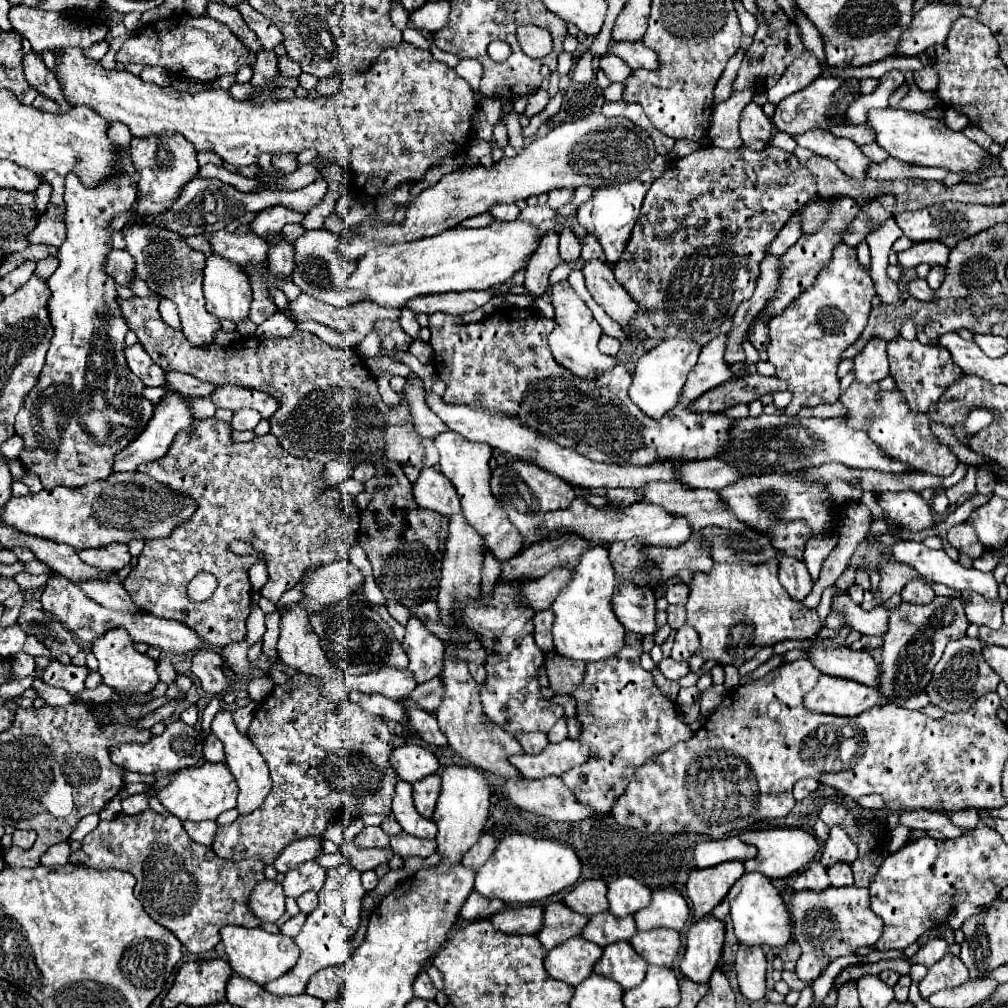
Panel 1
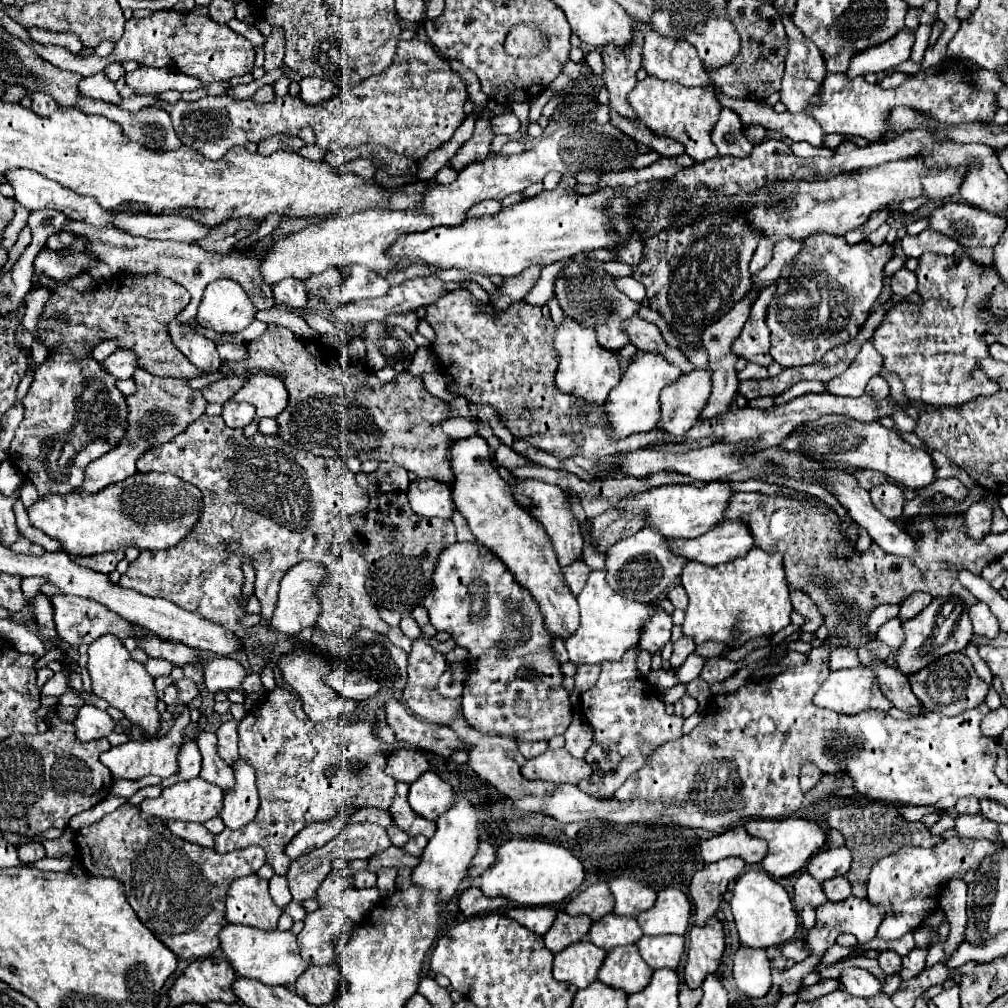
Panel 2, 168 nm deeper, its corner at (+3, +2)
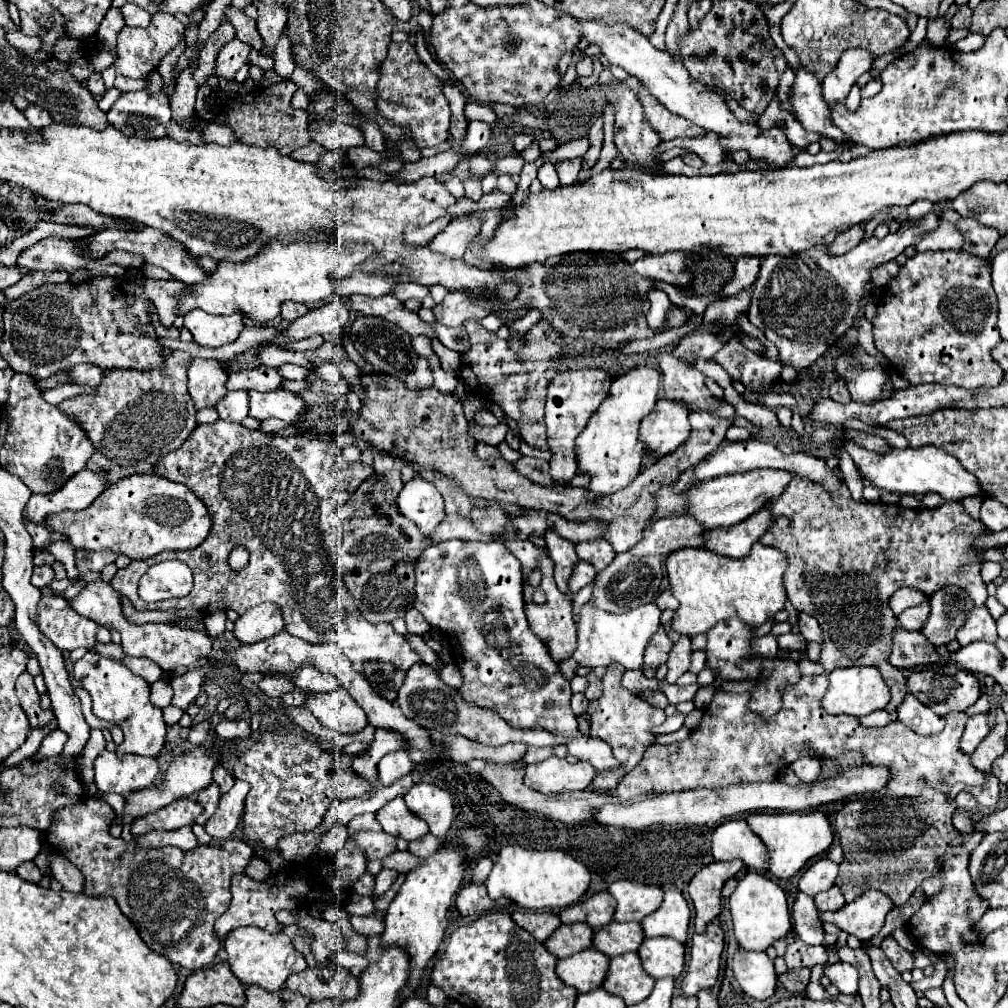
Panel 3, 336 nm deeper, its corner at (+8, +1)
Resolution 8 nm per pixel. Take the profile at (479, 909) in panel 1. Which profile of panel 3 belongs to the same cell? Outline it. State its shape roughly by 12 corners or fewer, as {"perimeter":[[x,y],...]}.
{"perimeter":[[468,883],[456,897],[464,917],[478,917],[496,907],[484,885]]}

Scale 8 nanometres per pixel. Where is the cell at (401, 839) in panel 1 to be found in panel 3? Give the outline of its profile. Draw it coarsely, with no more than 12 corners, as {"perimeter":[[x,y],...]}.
{"perimeter":[[428,833],[410,841],[408,851],[428,859],[438,851],[440,837]]}

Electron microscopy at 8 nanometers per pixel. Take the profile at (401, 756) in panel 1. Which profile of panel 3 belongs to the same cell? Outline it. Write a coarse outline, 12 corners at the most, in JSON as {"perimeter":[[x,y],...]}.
{"perimeter":[[406,751],[388,753],[378,763],[382,785],[412,771]]}

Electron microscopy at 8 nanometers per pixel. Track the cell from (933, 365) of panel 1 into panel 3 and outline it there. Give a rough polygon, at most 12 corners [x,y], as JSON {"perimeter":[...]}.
{"perimeter":[[916,253],[874,341],[912,385],[996,387],[990,265]]}

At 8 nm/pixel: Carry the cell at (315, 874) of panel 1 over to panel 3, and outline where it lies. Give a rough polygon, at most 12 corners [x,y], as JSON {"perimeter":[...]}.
{"perimeter":[[350,831],[368,859],[396,851],[396,837],[384,831]]}

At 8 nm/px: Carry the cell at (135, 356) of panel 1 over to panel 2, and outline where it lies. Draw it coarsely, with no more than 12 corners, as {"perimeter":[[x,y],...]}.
{"perimeter":[[117,348],[103,364],[119,380],[133,378],[139,356]]}

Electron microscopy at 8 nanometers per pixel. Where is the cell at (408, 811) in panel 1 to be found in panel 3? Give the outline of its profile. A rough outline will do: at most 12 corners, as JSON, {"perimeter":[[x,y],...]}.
{"perimeter":[[402,797],[386,803],[376,821],[386,833],[406,841],[420,839],[428,825]]}

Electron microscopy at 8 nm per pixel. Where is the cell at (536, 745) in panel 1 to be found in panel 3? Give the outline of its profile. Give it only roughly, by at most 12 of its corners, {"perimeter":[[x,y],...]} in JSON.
{"perimeter":[[528,747],[524,761],[538,763],[554,755],[552,747]]}

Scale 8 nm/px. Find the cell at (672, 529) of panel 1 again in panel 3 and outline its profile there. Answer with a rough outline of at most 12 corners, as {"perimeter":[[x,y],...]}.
{"perimeter":[[792,471],[724,475],[686,493],[686,515],[730,527],[784,493]]}

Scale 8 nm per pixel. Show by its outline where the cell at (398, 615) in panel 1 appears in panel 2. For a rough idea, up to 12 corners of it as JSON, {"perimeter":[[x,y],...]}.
{"perimeter":[[411,616],[401,618],[399,628],[411,640],[421,636],[417,622]]}

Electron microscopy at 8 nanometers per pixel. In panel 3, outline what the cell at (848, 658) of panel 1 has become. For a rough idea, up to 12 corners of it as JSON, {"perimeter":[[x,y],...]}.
{"perimeter":[[912,695],[898,707],[898,719],[918,735],[936,735],[944,717]]}

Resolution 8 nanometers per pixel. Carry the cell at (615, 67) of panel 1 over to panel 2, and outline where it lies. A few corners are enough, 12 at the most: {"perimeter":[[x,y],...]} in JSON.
{"perimeter":[[589,50],[585,60],[593,74],[603,74],[599,50]]}

